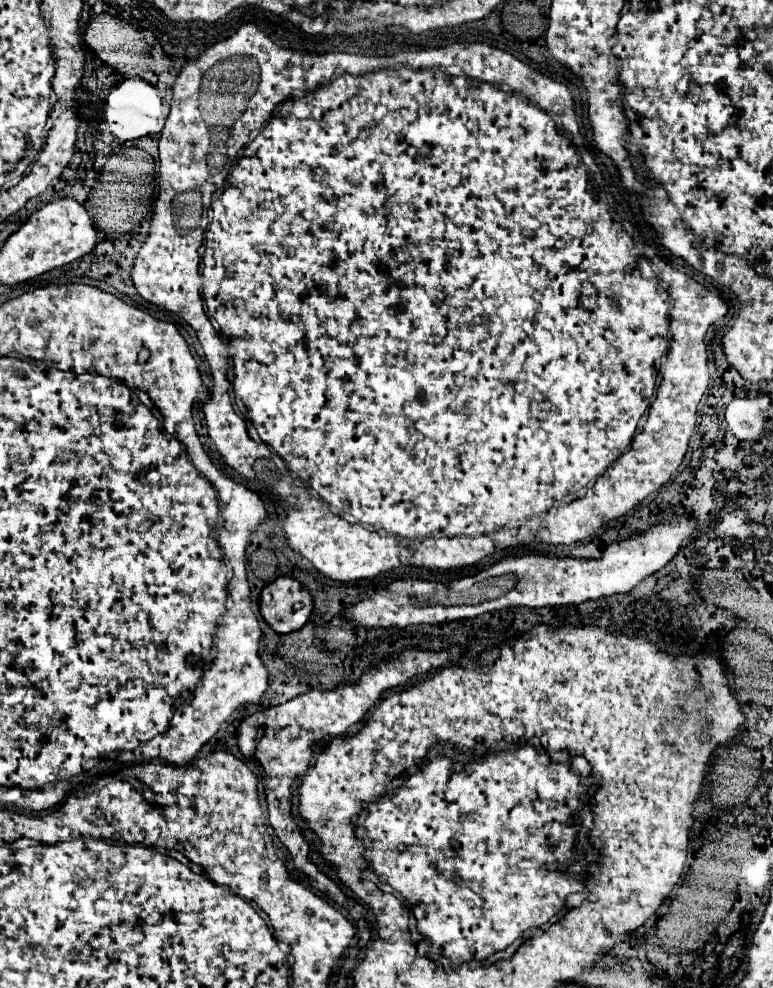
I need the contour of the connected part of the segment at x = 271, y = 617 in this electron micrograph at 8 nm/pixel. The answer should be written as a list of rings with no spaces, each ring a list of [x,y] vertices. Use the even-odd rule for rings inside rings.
[[[280,576],[262,590],[260,612],[278,634],[300,630],[314,608],[312,594],[292,576]]]

